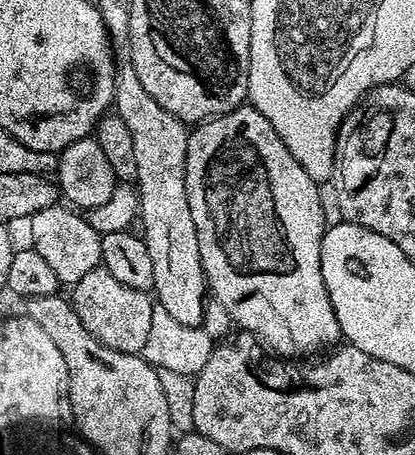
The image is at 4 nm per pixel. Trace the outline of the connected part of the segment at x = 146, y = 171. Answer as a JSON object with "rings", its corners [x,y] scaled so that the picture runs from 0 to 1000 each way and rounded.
{"rings":[[[294,141],[282,147],[280,193],[275,196],[275,231],[272,240],[308,273],[308,284],[318,290],[318,327],[328,332],[328,415],[333,420],[333,468],[337,473],[337,521],[352,530],[352,543],[361,569],[366,571],[366,615],[371,633],[366,640],[376,664],[395,673],[398,684],[414,695],[431,712],[453,716],[484,719],[489,714],[487,688],[496,681],[496,655],[501,664],[501,631],[496,626],[496,600],[482,580],[482,527],[472,527],[472,492],[463,492],[463,457],[453,457],[453,413],[448,411],[448,327],[453,325],[453,277],[451,270],[434,266],[424,255],[414,255],[414,246],[395,246],[395,237],[386,237],[386,229],[376,229],[376,220],[366,220],[366,211],[357,211],[357,202],[347,202],[347,185],[337,185],[337,176],[328,169],[328,158],[311,141]]]}

